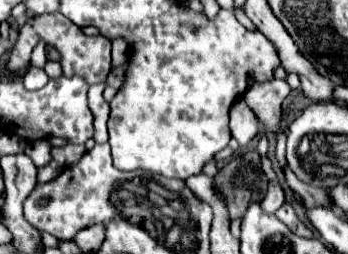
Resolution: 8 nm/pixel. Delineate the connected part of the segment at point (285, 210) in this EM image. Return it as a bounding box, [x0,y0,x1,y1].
[277,203,313,237]

